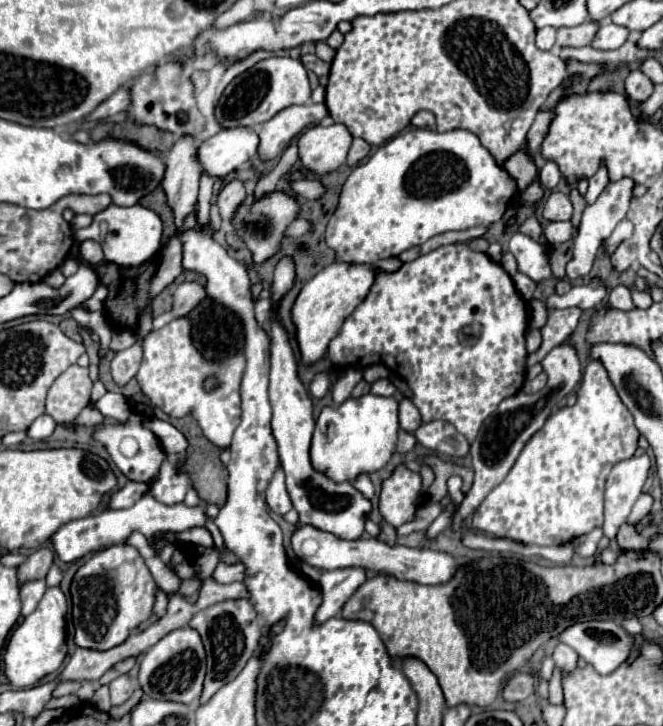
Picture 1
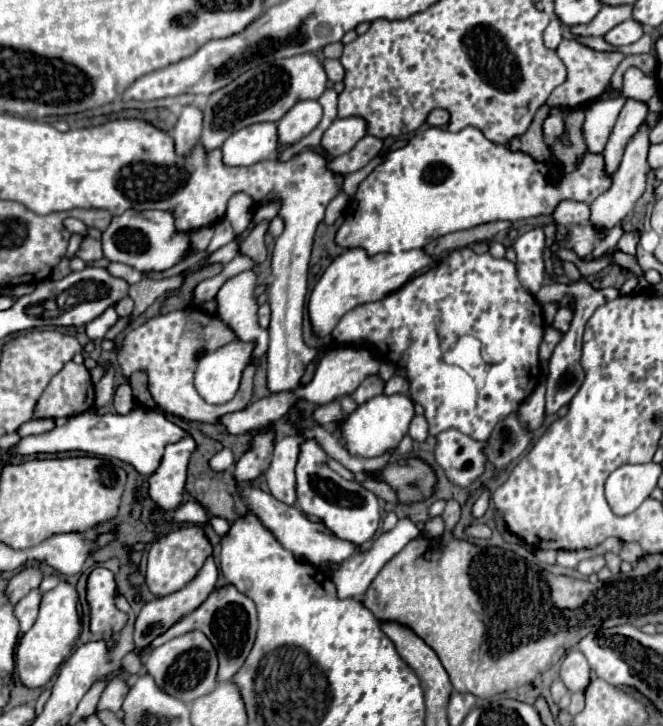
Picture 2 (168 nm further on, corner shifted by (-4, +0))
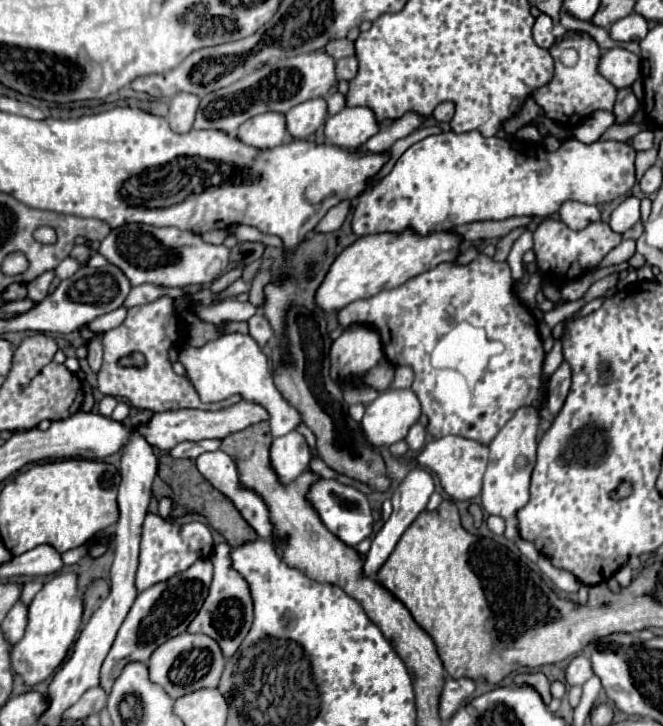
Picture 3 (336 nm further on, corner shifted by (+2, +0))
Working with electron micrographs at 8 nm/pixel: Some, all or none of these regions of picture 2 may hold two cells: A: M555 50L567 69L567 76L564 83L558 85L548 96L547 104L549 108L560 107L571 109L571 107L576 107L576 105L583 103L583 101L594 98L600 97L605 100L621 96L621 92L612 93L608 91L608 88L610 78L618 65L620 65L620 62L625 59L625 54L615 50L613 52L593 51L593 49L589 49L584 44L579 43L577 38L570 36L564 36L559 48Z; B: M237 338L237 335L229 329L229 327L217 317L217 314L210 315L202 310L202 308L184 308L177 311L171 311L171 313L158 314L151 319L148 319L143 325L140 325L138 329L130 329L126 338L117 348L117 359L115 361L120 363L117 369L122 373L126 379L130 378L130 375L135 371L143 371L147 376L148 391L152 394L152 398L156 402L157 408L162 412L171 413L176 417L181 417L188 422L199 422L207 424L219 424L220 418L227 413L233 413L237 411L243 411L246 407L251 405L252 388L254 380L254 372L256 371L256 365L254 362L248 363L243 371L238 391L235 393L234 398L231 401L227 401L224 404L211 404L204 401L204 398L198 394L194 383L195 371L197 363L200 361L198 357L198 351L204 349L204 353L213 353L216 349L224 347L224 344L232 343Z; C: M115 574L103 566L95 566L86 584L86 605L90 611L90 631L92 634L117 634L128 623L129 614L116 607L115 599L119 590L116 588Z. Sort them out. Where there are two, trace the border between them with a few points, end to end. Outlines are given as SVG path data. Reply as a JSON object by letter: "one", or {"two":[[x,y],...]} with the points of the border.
{"A":"one","B":"one","C":"one"}

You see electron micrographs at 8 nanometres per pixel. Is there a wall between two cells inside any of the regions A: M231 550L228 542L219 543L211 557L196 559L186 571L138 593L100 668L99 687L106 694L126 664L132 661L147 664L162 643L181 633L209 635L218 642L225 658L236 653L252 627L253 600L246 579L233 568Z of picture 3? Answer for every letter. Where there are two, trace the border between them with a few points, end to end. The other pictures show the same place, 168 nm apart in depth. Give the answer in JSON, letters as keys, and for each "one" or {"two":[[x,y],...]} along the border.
{"A":{"two":[[209,557],[212,565],[212,580],[201,606],[187,626],[187,631]]}}

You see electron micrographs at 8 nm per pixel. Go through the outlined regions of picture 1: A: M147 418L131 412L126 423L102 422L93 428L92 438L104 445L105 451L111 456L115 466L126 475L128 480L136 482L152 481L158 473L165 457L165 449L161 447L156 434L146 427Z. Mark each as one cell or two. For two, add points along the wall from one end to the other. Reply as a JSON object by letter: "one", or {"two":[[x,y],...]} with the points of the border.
{"A":"one"}

